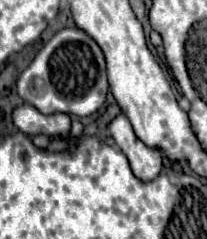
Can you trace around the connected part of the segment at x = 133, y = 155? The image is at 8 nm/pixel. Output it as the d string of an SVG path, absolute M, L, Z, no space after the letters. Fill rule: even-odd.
M120 113L112 123L110 123L110 135L114 137L116 147L128 157L132 173L140 181L152 181L160 175L162 165L162 155L158 149L146 147L132 131L130 121L126 119L124 113Z

